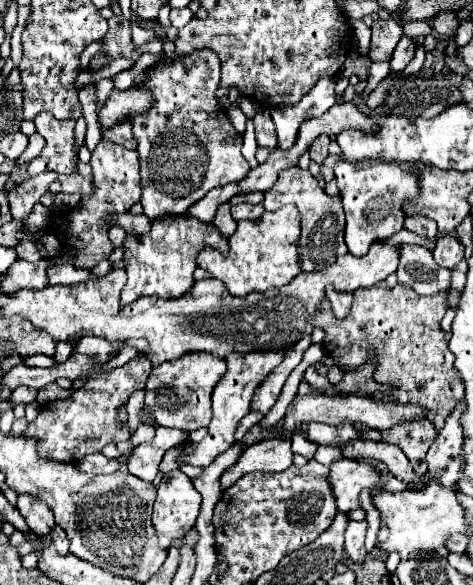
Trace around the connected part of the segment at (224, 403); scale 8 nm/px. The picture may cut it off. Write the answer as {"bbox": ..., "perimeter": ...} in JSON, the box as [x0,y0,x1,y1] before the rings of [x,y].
{"bbox":[159,350,285,480],"perimeter":[[[275,350],[275,352],[249,352],[249,354],[235,354],[235,356],[227,356],[227,374],[223,376],[223,380],[215,386],[212,393],[212,411],[213,417],[208,426],[209,436],[205,436],[199,444],[187,444],[183,450],[181,448],[171,448],[165,452],[161,464],[159,464],[159,472],[161,478],[165,480],[169,472],[179,470],[181,464],[191,464],[191,466],[209,466],[219,454],[223,454],[229,446],[233,446],[235,442],[235,430],[239,420],[249,414],[251,410],[251,402],[253,396],[259,388],[259,384],[263,384],[263,380],[271,374],[271,370],[281,364],[285,350]]]}

